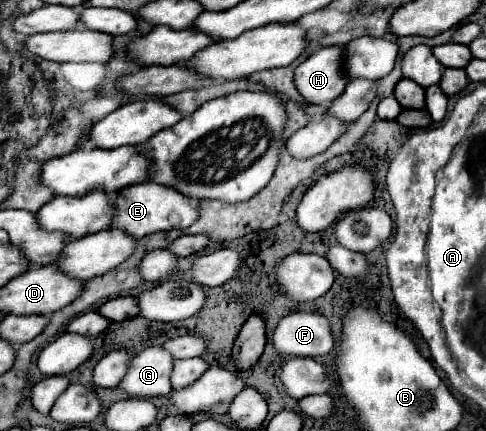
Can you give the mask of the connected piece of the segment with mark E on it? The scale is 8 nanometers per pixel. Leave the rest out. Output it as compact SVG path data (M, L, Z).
M148 180L142 184L132 184L114 196L114 216L110 228L118 228L132 238L144 238L148 234L170 228L188 228L190 224L194 224L196 218L198 218L198 202L194 198L182 196L172 188Z

